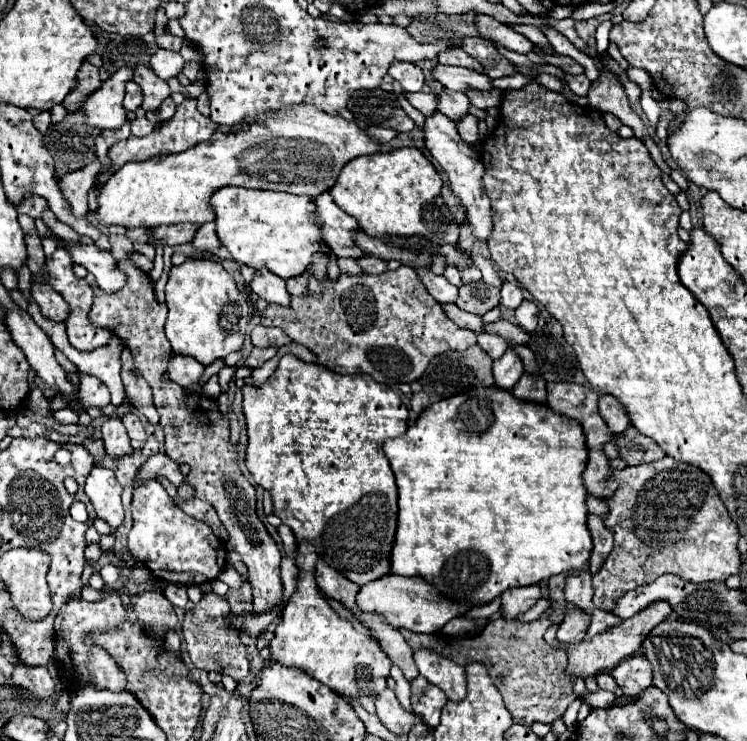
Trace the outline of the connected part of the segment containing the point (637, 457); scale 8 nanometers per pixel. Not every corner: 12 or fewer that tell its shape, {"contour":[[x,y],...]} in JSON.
{"contour":[[634,427],[612,435],[628,465],[658,461],[666,455]]}

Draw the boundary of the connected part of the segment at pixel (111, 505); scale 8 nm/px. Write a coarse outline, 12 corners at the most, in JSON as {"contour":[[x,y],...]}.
{"contour":[[92,467],[84,491],[100,519],[124,521],[114,471]]}

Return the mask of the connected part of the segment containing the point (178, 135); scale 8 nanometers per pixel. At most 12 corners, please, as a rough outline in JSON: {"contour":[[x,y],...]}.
{"contour":[[184,99],[172,119],[146,137],[130,135],[108,149],[110,169],[180,153],[218,131],[210,117]]}

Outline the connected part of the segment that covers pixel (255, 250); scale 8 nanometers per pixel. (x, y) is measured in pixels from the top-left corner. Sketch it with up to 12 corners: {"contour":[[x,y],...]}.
{"contour":[[222,187],[232,259],[290,279],[322,251],[314,199]]}

